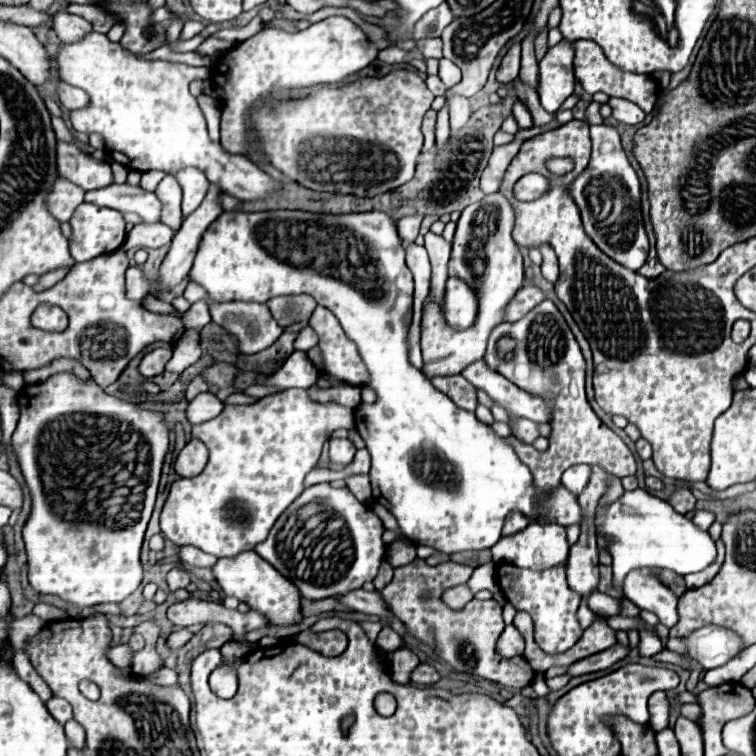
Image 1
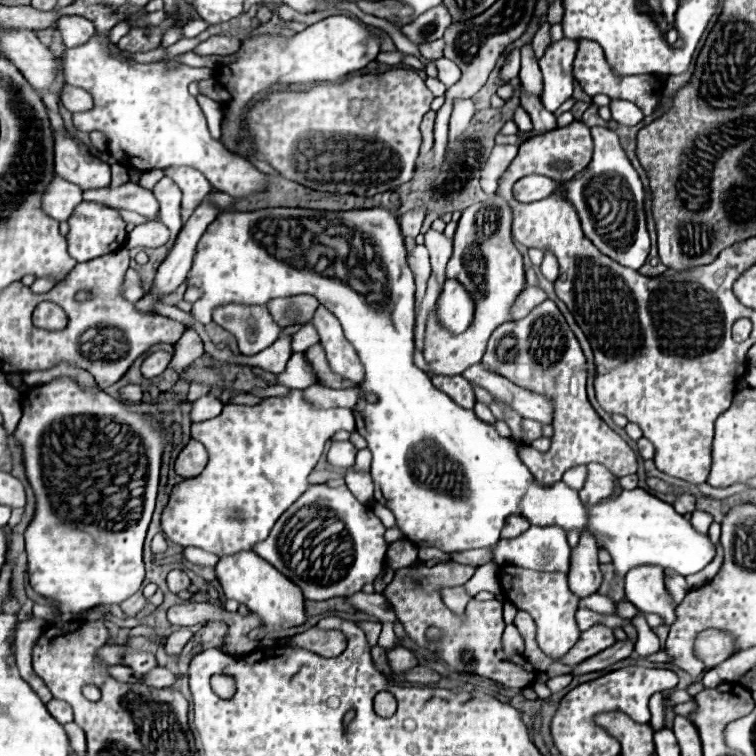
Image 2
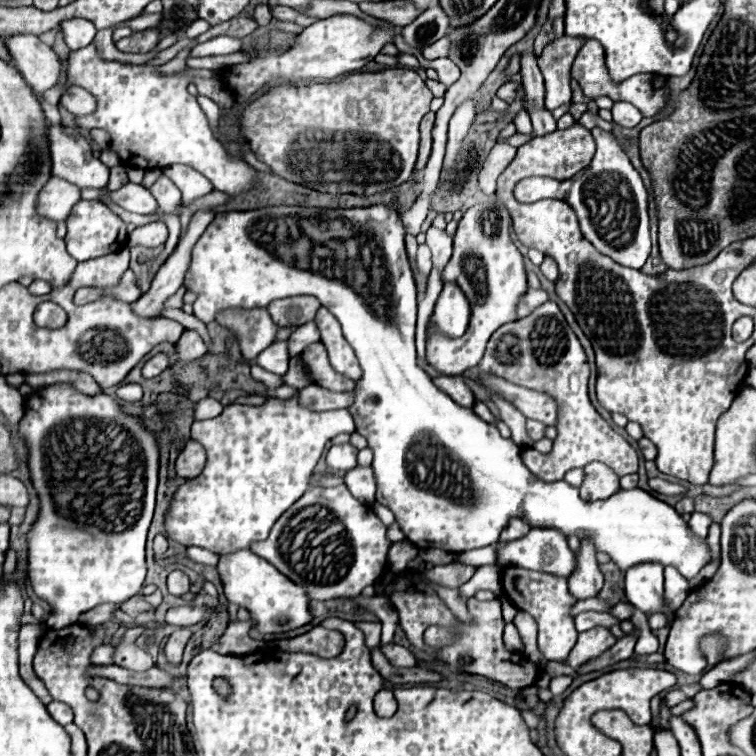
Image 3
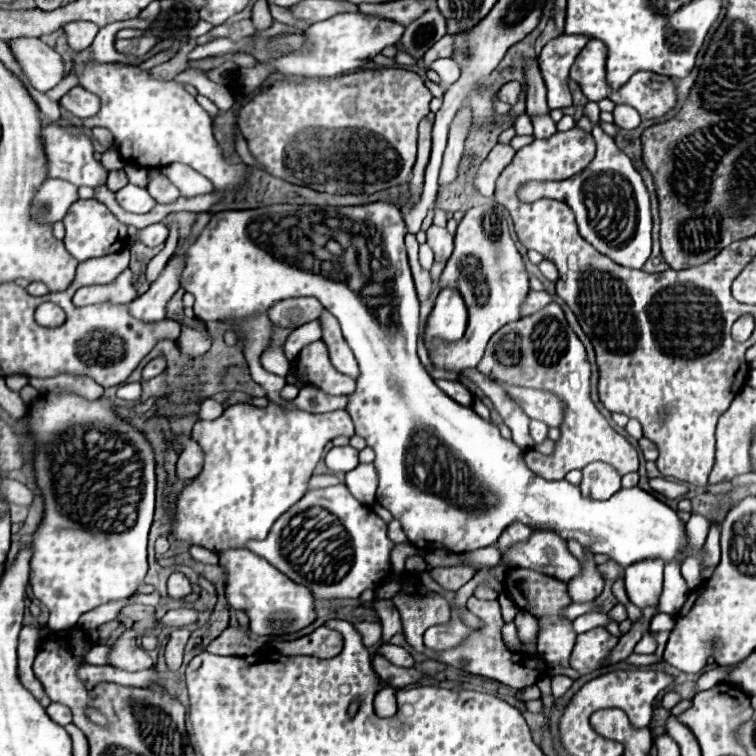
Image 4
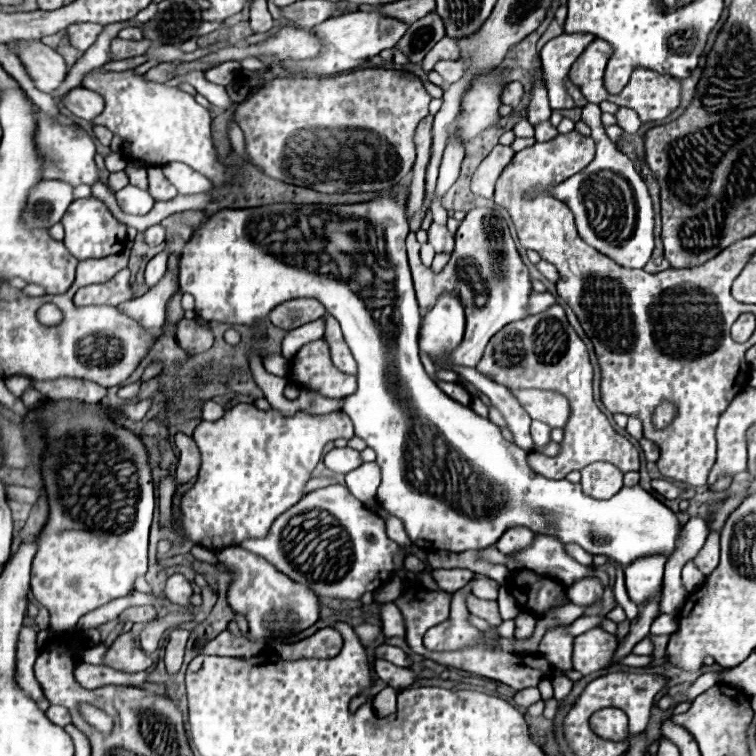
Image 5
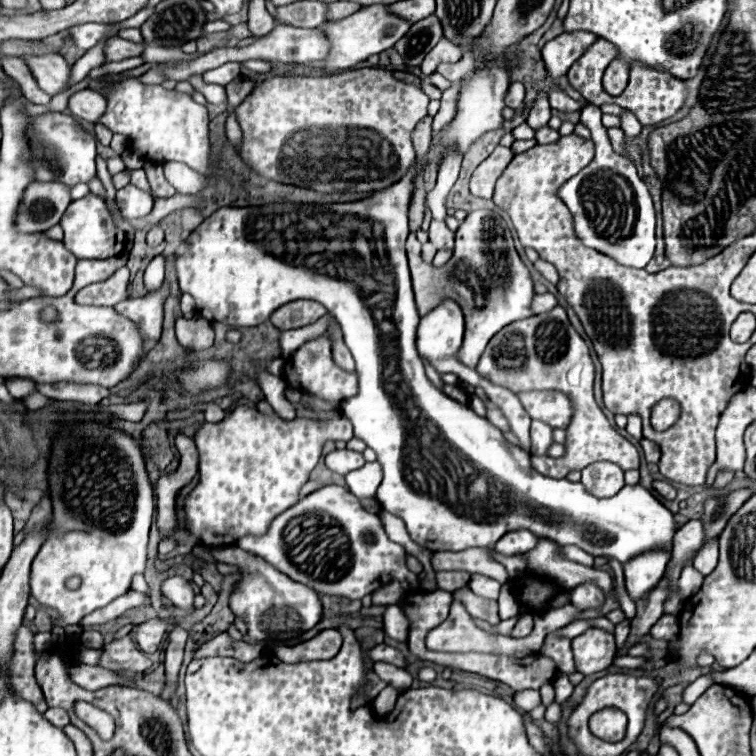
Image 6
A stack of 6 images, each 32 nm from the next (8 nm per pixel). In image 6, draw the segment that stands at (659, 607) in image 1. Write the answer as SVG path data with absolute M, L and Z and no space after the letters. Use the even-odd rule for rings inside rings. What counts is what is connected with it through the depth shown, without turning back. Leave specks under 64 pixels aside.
M666 548L666 552L646 552L646 556L638 556L638 560L630 560L630 564L624 564L626 590L632 600L642 598L652 588L656 588L666 570L670 554L670 548Z

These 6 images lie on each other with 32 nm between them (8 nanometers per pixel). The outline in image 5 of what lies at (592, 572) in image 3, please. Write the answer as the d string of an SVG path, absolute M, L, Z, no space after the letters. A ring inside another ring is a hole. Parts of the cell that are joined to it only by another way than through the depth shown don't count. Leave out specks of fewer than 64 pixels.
M584 578L580 580L578 584L572 584L568 588L568 598L572 604L578 604L578 606L592 606L596 604L600 598L602 598L602 586L598 582L598 578L590 580L590 578Z

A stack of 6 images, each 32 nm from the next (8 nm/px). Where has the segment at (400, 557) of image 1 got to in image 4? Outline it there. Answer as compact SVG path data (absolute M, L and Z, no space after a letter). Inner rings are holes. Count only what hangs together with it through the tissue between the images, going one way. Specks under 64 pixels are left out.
M396 544L391 552L390 559L392 563L392 570L396 574L400 574L404 570L404 560L408 556L414 556L417 554L417 549L411 544Z

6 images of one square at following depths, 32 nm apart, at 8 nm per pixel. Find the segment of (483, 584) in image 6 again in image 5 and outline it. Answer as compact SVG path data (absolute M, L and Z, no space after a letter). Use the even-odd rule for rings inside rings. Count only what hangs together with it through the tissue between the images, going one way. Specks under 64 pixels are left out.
M474 574L472 594L476 594L478 598L484 598L484 600L496 600L496 598L498 598L498 588L500 588L500 584L496 584L494 580L490 580L490 578L486 578L486 576Z

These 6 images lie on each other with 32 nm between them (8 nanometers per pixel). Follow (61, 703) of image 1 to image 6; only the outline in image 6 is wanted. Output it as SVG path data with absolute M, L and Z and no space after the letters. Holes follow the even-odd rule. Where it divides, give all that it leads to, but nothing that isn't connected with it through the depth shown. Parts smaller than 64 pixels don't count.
M48 708L48 710L44 712L44 718L46 718L50 724L54 724L56 728L64 728L64 726L70 724L68 712L62 710L62 708Z

